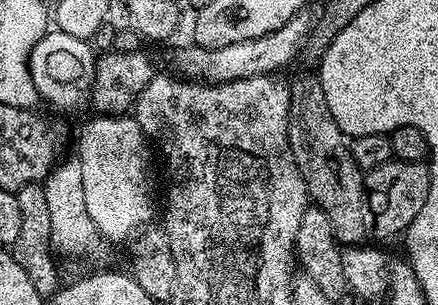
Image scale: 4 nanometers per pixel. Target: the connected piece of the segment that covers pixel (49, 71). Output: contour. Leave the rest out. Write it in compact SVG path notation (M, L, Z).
M58 30L48 31L47 35L33 46L27 65L31 71L31 81L36 97L55 108L79 108L88 103L91 83L95 81L97 53L90 43Z

